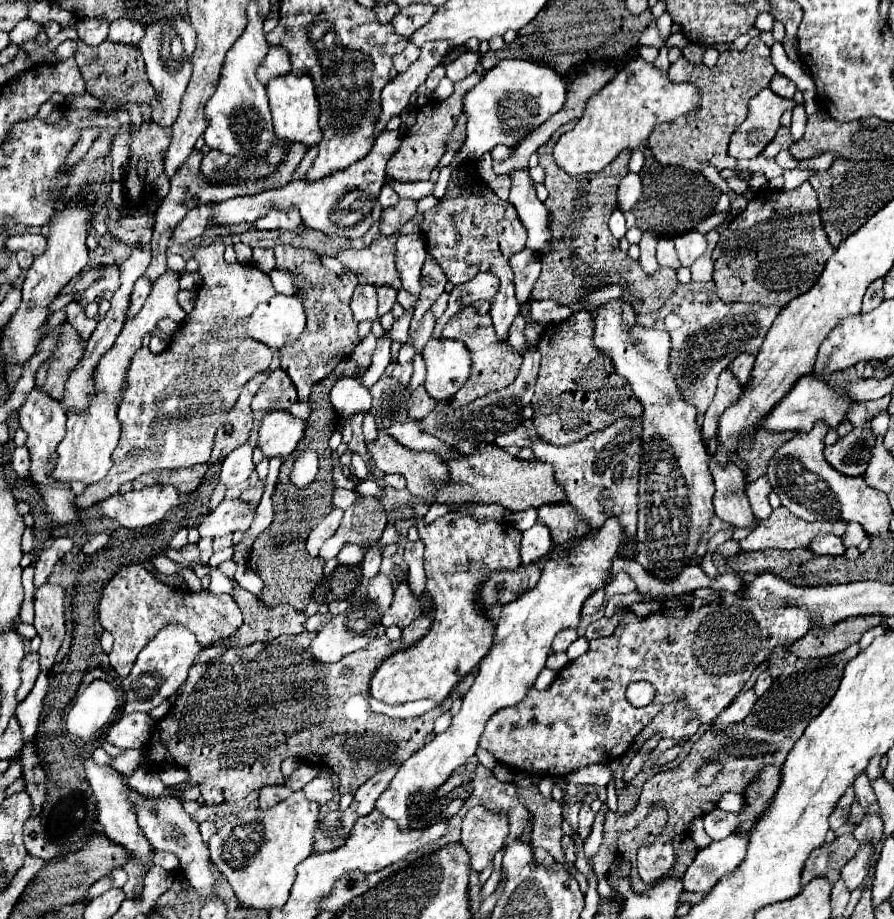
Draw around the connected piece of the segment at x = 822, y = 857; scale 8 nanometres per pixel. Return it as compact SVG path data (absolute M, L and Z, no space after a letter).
M852 833L840 835L832 843L824 843L822 847L814 849L806 861L802 873L802 885L808 885L814 877L828 877L830 883L840 879L842 867L856 855L860 843L854 839Z

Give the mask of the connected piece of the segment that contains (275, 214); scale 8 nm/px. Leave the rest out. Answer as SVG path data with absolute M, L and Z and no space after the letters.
M270 209L264 217L258 219L258 229L296 229L302 227L302 220L297 209L281 211Z

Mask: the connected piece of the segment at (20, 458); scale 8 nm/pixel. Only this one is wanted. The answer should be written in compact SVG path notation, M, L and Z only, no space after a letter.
M24 445L16 447L16 451L12 453L12 467L16 469L16 473L20 477L26 477L28 469L30 469L30 455L28 455L28 449Z

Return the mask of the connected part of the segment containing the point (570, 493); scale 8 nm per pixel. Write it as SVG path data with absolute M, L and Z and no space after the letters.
M620 417L610 427L590 433L586 439L556 447L552 443L544 443L538 437L530 437L524 425L516 427L512 433L498 437L494 443L498 447L528 447L534 455L550 463L554 467L554 479L564 487L566 499L574 509L590 523L590 529L596 531L602 527L604 519L618 517L628 537L636 535L636 513L638 513L638 477L642 465L642 447L640 447L640 417Z

